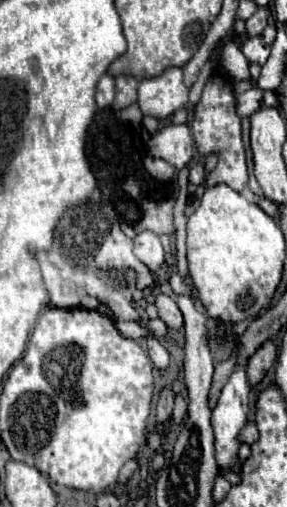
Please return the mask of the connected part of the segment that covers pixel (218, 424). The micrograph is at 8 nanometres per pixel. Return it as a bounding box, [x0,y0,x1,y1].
[211,363,249,469]

